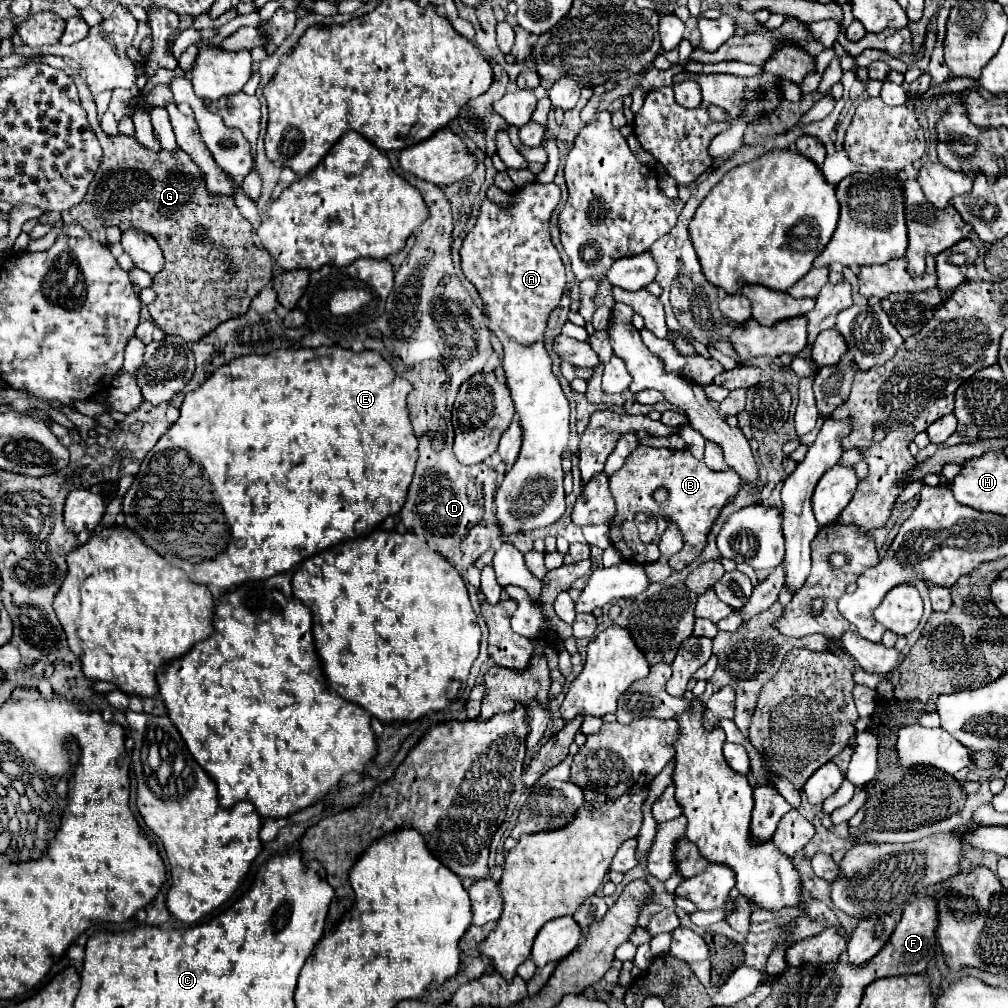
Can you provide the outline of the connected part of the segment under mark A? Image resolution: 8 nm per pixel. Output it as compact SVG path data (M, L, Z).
M532 182L522 190L514 192L514 206L510 210L500 210L496 204L484 200L482 210L478 216L478 224L466 234L460 256L462 256L462 272L464 276L476 286L480 292L486 314L490 318L488 328L504 346L504 374L506 384L510 388L516 412L520 416L520 424L524 430L522 450L510 472L506 472L502 486L494 496L496 504L496 518L498 528L504 536L536 530L548 526L564 514L564 488L562 488L562 452L566 450L568 436L570 436L570 406L568 398L560 388L558 378L552 374L552 362L548 352L544 350L544 328L546 318L558 306L564 288L566 288L566 274L564 264L550 240L550 214L560 200L560 188L552 184L538 184Z

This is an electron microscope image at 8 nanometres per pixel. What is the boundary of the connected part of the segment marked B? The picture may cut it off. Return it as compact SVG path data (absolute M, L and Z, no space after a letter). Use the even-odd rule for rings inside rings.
M638 446L632 454L628 454L624 466L612 476L608 476L608 484L616 502L616 516L612 518L608 532L614 548L624 556L626 562L636 562L636 564L656 562L660 558L658 542L654 540L650 544L642 544L632 524L632 518L636 512L652 516L658 524L658 536L660 536L666 528L666 514L668 514L670 522L676 524L684 536L684 548L668 560L672 570L682 570L702 552L706 536L716 516L720 514L724 502L728 502L728 498L732 498L740 490L740 478L734 470L714 472L702 460L696 460L688 450L678 452L678 450L648 448L648 446ZM658 488L668 490L666 502L654 500L654 492Z

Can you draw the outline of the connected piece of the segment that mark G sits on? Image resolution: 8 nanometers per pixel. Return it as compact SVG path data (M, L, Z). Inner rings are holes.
M40 55L37 62L50 65L65 71L74 78L78 89L78 95L82 100L84 110L88 112L88 120L92 124L92 130L96 132L100 146L104 150L102 164L94 176L94 182L90 184L84 200L62 212L64 224L82 224L86 234L98 232L108 226L118 226L120 230L126 228L140 228L156 238L164 252L164 270L154 276L152 290L156 292L156 300L148 306L152 320L170 336L182 336L188 342L196 342L202 336L206 336L210 330L214 330L220 322L230 320L234 316L240 316L248 310L250 300L268 284L272 282L272 258L266 250L260 248L248 248L248 230L250 222L238 212L234 200L230 196L212 196L204 184L204 172L192 164L192 158L184 150L168 152L152 152L144 148L136 136L126 136L126 134L116 134L116 136L106 136L100 134L100 126L96 120L96 106L92 100L92 94L88 90L86 79L80 67L73 60L65 60L55 55ZM228 260L236 260L240 264L240 272L236 276L224 276L224 264Z

